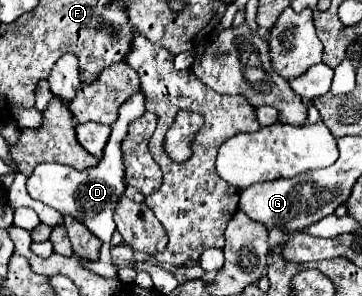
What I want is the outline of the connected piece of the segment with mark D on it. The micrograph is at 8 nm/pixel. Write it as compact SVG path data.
M141 93L129 97L119 107L119 119L113 125L113 133L105 145L103 157L99 165L77 171L71 165L59 165L59 163L41 163L35 167L33 175L27 179L27 191L33 199L43 201L45 205L57 209L61 215L71 215L79 223L83 223L95 237L99 237L103 243L111 241L111 235L115 233L115 209L125 193L125 163L123 163L123 149L121 141L127 135L127 127L131 121L139 119L145 113L145 97Z

